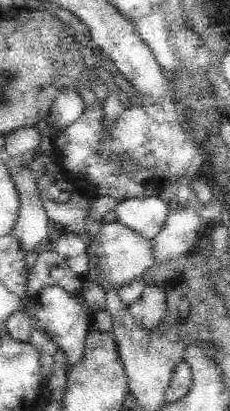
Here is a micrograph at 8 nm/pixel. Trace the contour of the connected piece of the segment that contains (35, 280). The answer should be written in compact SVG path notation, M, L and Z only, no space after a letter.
M54 250L39 254L34 264L29 270L25 296L29 300L36 297L46 286L61 285L69 291L83 287L83 276L73 273L65 259Z

